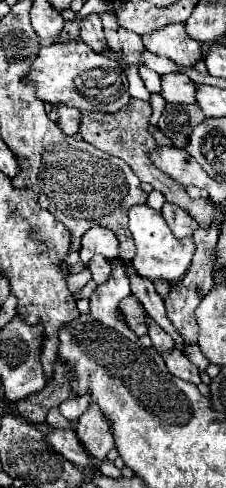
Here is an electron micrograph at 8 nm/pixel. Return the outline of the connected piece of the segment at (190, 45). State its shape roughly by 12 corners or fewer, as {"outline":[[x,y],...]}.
{"outline":[[183,23],[141,35],[151,53],[193,67],[203,59],[199,41]]}

